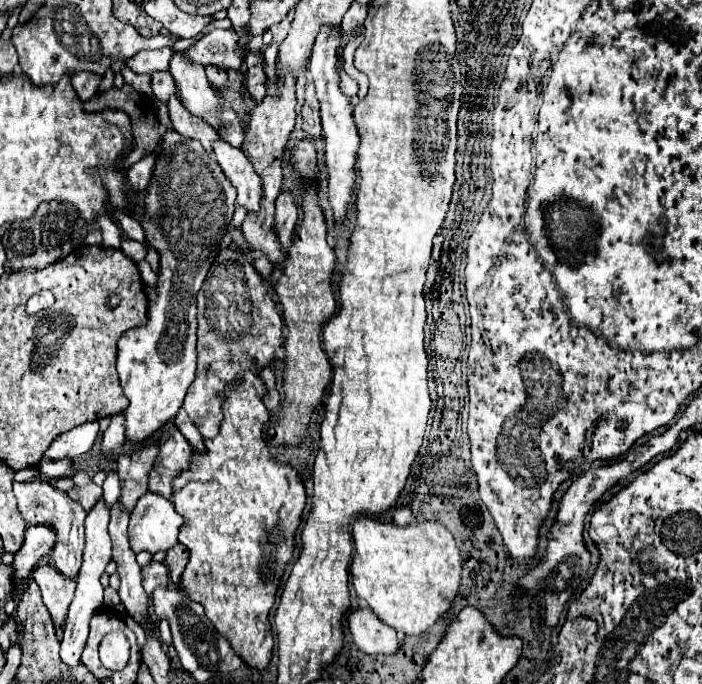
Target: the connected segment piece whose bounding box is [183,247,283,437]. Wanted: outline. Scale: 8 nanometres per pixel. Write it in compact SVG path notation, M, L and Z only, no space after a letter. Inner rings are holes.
M225 247L215 265L211 265L197 297L197 309L197 377L187 391L183 409L203 437L215 437L223 421L221 403L225 401L225 387L237 381L237 373L247 369L259 373L265 365L273 363L275 349L283 345L283 321L265 279L233 247Z

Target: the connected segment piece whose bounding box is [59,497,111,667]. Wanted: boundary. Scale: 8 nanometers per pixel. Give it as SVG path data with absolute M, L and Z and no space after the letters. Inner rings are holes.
M99 497L99 501L95 503L95 509L91 509L87 513L87 521L85 521L85 553L83 553L83 565L79 569L77 575L77 589L75 589L75 597L73 603L69 607L69 621L63 633L63 641L61 641L61 661L67 667L77 667L79 659L81 659L81 651L83 645L87 641L87 633L89 633L89 619L91 615L103 605L103 585L99 583L99 577L103 575L107 563L111 561L111 539L107 533L107 525L109 525L109 507L105 505L103 497Z

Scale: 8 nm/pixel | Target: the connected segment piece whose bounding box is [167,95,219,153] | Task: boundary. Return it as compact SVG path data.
M171 95L167 101L167 109L169 109L169 119L173 123L173 129L177 133L181 133L183 137L189 139L197 139L201 141L203 149L207 149L207 153L211 153L211 143L215 139L219 139L219 135L215 133L213 127L209 127L203 119L191 115L183 103L177 99L177 95Z

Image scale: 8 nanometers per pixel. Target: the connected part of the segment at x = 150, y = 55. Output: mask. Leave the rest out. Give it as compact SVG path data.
M157 49L157 51L139 51L135 57L125 61L125 67L129 67L135 73L153 73L153 71L165 71L169 65L169 59L173 57L173 49Z

